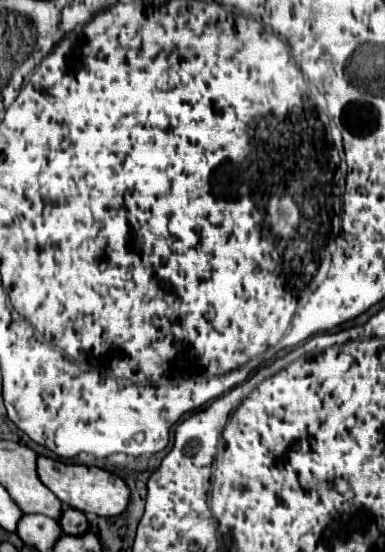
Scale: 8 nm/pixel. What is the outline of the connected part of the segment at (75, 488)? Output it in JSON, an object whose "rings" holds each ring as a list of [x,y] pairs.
{"rings":[[[39,457],[37,459],[37,475],[39,475],[41,483],[49,491],[53,491],[55,497],[63,505],[75,507],[83,513],[93,513],[93,515],[103,515],[103,517],[119,515],[119,513],[123,513],[123,509],[127,507],[127,501],[129,501],[129,489],[123,483],[123,479],[117,477],[115,473],[103,471],[99,467],[61,463],[61,461],[55,461],[49,457]]]}

